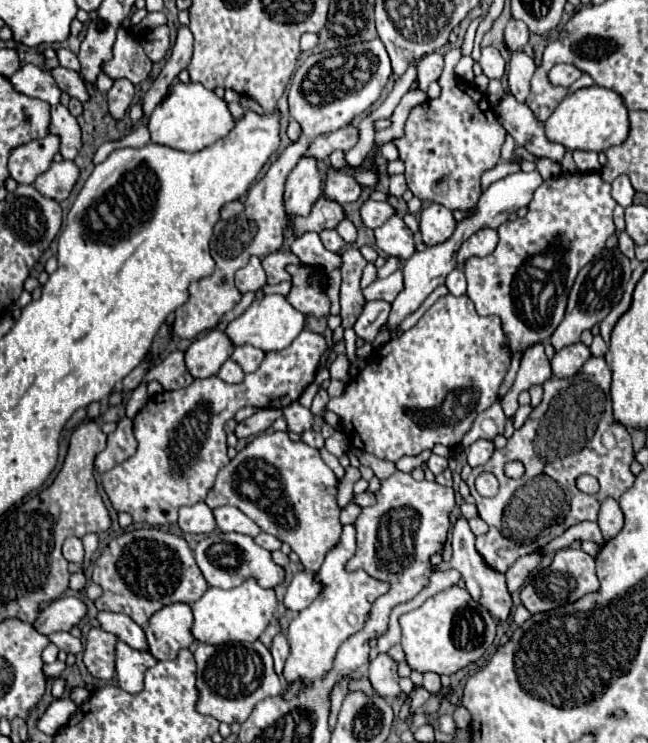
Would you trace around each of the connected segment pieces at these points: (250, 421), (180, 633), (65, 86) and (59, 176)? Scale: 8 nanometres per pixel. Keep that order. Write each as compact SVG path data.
M257 410L253 416L249 416L247 420L243 420L243 422L237 424L235 436L237 438L249 438L249 436L261 434L261 432L269 430L271 424L277 418L283 418L283 412L281 410Z
M169 604L157 610L149 626L145 630L147 642L149 642L149 652L157 660L171 660L177 658L177 652L181 648L189 648L193 644L193 614L189 604Z
M57 66L57 68L51 70L51 74L53 74L53 78L57 80L59 88L61 88L63 92L67 92L69 96L79 98L81 102L87 102L87 100L91 98L91 96L89 96L89 90L87 90L87 86L85 86L85 82L79 78L77 72Z
M61 160L61 162L51 162L49 170L43 172L35 182L33 186L45 196L45 198L51 198L51 200L65 200L75 182L79 178L79 168L75 166L75 162L71 160Z

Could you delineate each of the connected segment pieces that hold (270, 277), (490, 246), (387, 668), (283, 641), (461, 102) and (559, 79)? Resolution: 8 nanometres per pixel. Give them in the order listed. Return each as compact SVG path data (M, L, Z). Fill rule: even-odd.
M273 252L263 258L263 268L267 272L267 284L279 284L283 280L291 280L291 274L287 272L289 264L301 264L301 260L295 254L285 252Z
M483 228L479 232L475 232L473 236L469 236L463 246L459 248L459 254L457 254L457 260L459 260L459 266L463 264L463 260L471 258L471 256L487 256L495 250L497 246L497 230L493 228Z
M379 654L369 664L369 682L373 690L383 698L397 698L401 694L399 688L399 674L397 662L391 660L387 654Z
M283 634L275 636L273 638L273 644L271 644L271 654L275 658L275 672L279 674L281 682L283 682L283 666L285 666L285 660L289 656L289 644L287 644L287 638Z
M461 50L445 54L445 70L441 74L441 96L411 110L405 136L395 140L399 156L405 162L405 178L409 190L429 202L443 204L449 210L471 210L481 194L481 174L499 162L505 142L505 128L499 124L487 96L471 84L455 80L455 64Z
M555 64L547 74L553 86L563 86L563 88L569 88L579 76L581 76L581 70L577 70L571 64Z

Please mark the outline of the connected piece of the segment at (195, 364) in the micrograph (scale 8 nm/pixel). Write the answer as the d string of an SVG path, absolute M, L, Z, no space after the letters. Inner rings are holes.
M209 330L193 340L185 352L185 364L193 378L209 378L219 372L221 364L233 354L233 342L223 330Z

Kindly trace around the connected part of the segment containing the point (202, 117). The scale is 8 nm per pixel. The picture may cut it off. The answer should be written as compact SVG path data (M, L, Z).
M177 82L171 86L169 94L155 106L147 128L151 134L151 142L163 144L183 152L199 152L219 138L227 136L235 126L235 118L229 114L225 100L221 100L215 92L207 90L203 84L183 84Z

